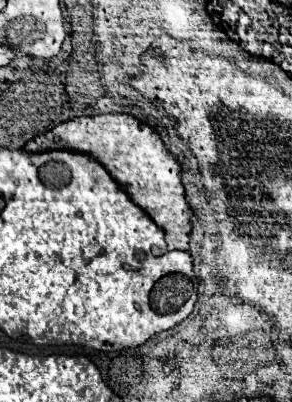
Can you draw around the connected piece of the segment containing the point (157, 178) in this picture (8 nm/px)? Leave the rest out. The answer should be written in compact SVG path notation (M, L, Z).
M109 113L93 117L77 117L55 125L51 131L31 139L25 151L51 151L67 149L75 153L85 153L97 159L111 177L125 187L127 195L165 231L169 249L189 249L191 217L193 209L185 199L185 189L181 183L181 165L163 145L161 137L143 121L127 113Z

